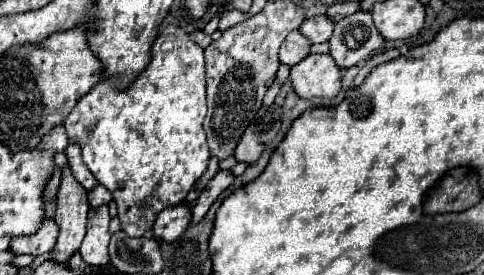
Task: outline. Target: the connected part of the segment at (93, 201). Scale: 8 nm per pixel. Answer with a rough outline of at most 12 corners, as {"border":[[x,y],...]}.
{"border":[[103,186],[89,192],[89,204],[101,206],[111,202],[111,194]]}

